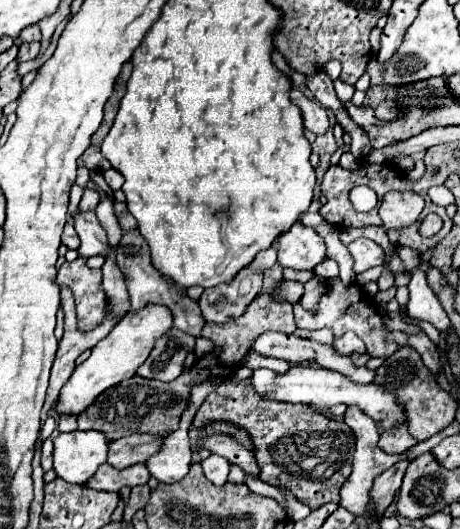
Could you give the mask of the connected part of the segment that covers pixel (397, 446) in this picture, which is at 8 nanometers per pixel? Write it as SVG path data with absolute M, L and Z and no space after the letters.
M401 426L393 432L383 432L379 438L379 448L387 454L403 454L409 448L413 448L417 444L417 440L409 434L407 426Z

